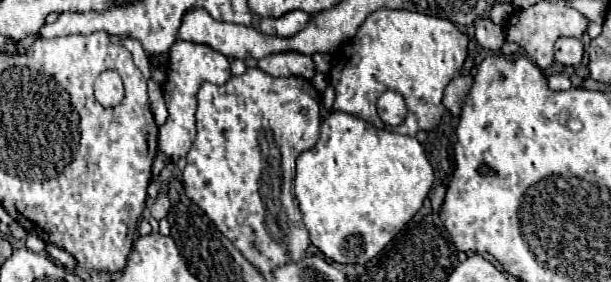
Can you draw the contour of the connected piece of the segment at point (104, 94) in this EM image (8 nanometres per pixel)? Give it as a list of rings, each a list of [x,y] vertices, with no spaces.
[[[107,69],[94,82],[94,95],[103,107],[114,107],[124,97],[124,85],[115,69]]]

